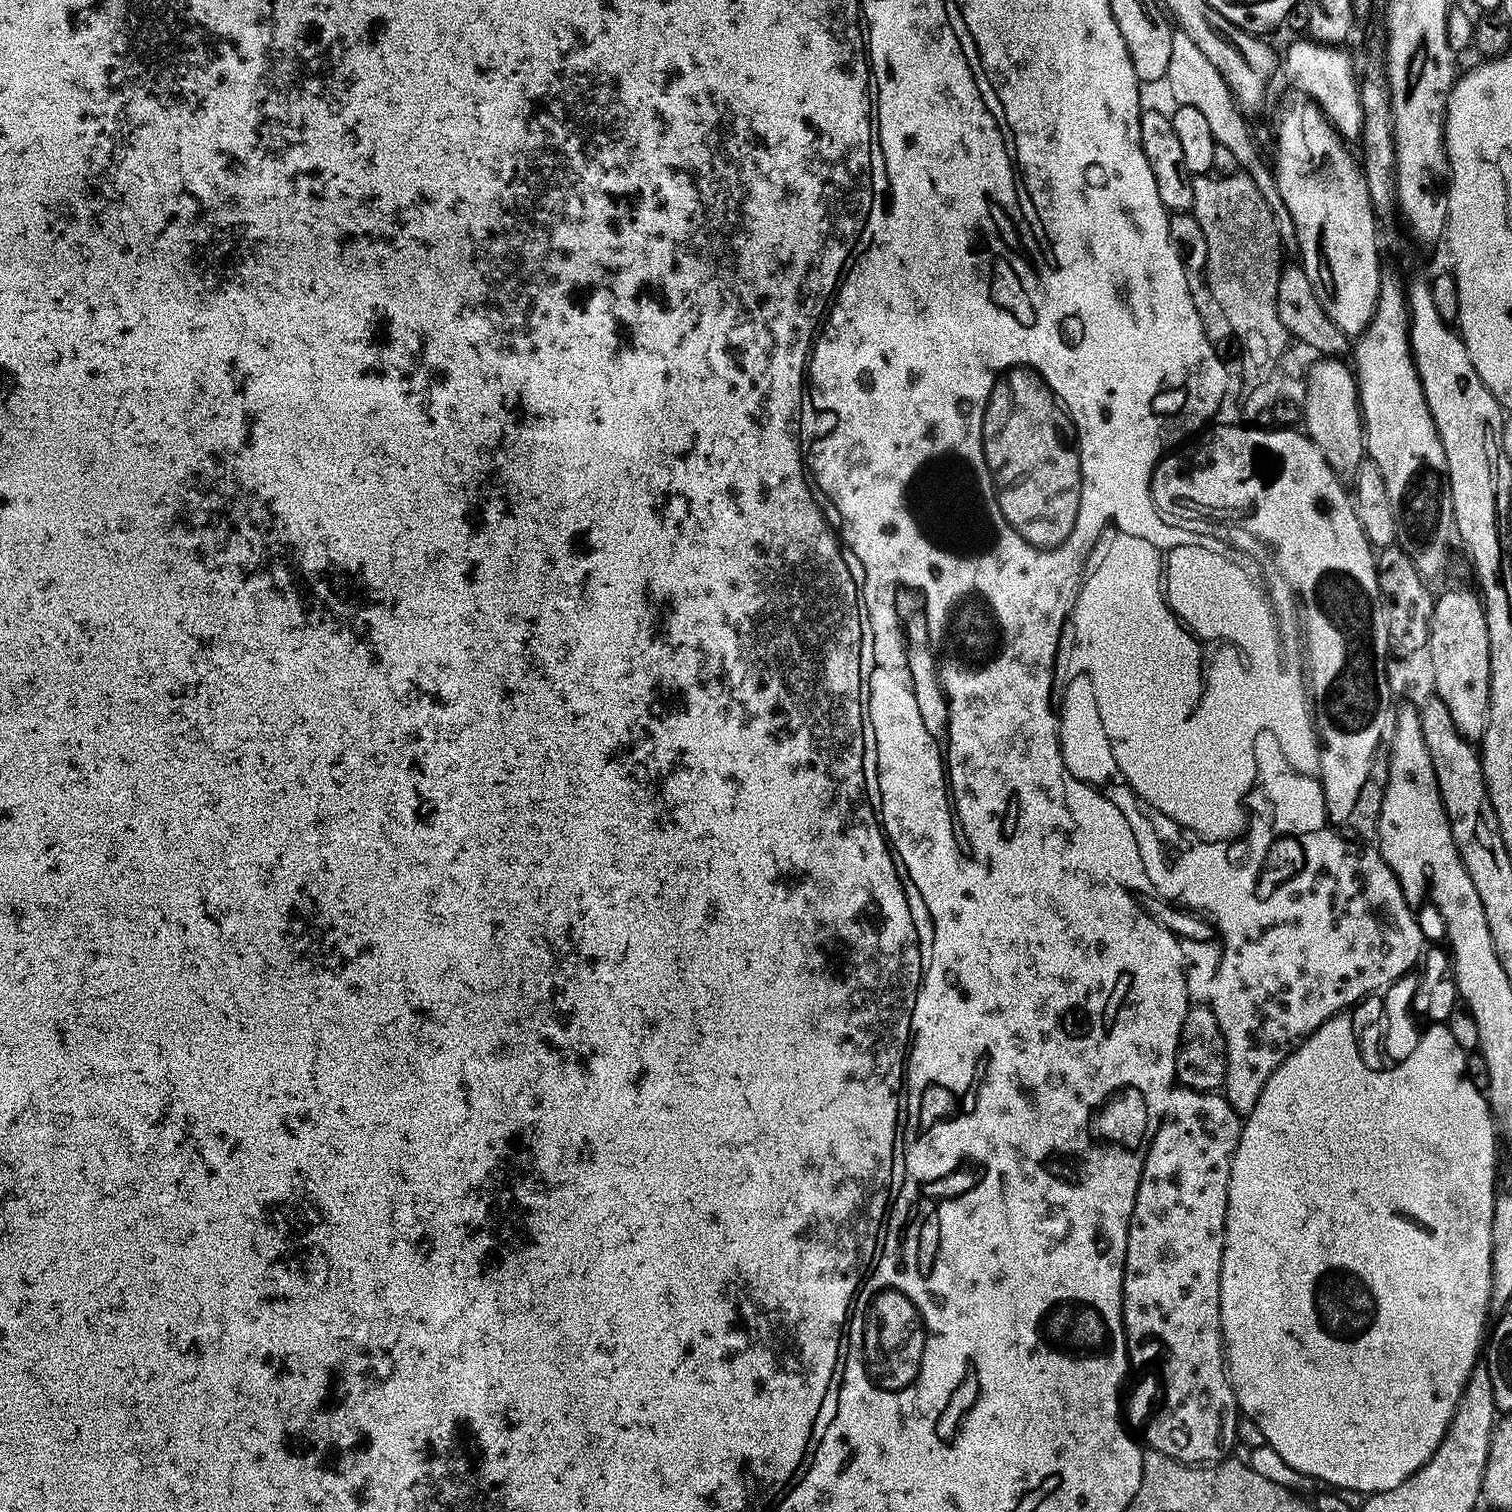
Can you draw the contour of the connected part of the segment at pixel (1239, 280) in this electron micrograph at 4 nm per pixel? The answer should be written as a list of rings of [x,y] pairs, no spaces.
[[[1215,175],[1197,176],[1192,180],[1194,190],[1194,213],[1199,226],[1205,234],[1209,262],[1206,271],[1208,288],[1212,291],[1212,300],[1220,307],[1226,323],[1232,327],[1236,340],[1240,343],[1240,352],[1244,355],[1244,380],[1248,386],[1256,388],[1271,380],[1281,367],[1284,353],[1290,347],[1290,335],[1278,316],[1279,283],[1286,267],[1286,253],[1283,243],[1274,226],[1274,215],[1270,212],[1262,194],[1248,175],[1224,176],[1215,180]]]

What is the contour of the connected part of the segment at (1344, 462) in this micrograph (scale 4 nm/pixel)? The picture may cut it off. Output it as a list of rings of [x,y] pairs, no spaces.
[[[1326,358],[1323,359],[1319,364],[1315,364],[1310,373],[1306,377],[1306,398],[1304,400],[1304,420],[1302,416],[1302,424],[1304,422],[1306,429],[1305,433],[1308,438],[1312,441],[1315,447],[1319,450],[1320,455],[1323,457],[1324,461],[1328,463],[1329,468],[1333,468],[1338,474],[1355,474],[1358,469],[1360,469],[1361,464],[1365,463],[1366,460],[1366,440],[1363,427],[1363,413],[1360,411],[1359,407],[1359,385],[1355,378],[1355,373],[1351,370],[1351,367],[1347,363],[1344,363],[1341,359]]]

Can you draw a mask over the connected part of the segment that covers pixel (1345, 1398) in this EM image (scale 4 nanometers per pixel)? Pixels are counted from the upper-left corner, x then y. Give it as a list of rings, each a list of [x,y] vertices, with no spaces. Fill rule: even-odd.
[[[1438,1026],[1438,1027],[1436,1027],[1436,1029],[1434,1029],[1434,1042],[1438,1042],[1438,1040],[1440,1040],[1440,1052],[1434,1052],[1434,1054],[1416,1054],[1416,1056],[1412,1056],[1412,1057],[1411,1057],[1411,1058],[1414,1058],[1414,1060],[1411,1060],[1411,1059],[1410,1059],[1410,1058],[1409,1058],[1409,1059],[1408,1059],[1408,1068],[1400,1068],[1400,1069],[1398,1069],[1398,1070],[1396,1070],[1396,1076],[1391,1076],[1391,1075],[1390,1075],[1390,1073],[1388,1073],[1388,1072],[1375,1072],[1375,1071],[1374,1071],[1374,1070],[1362,1070],[1362,1072],[1360,1072],[1360,1062],[1358,1062],[1358,1056],[1356,1056],[1356,1050],[1355,1050],[1355,1044],[1350,1044],[1350,1046],[1348,1046],[1348,1050],[1344,1050],[1344,1052],[1342,1052],[1342,1054],[1346,1054],[1346,1058],[1344,1058],[1344,1062],[1342,1062],[1342,1064],[1340,1064],[1340,1066],[1336,1066],[1336,1068],[1334,1068],[1334,1070],[1332,1070],[1332,1066],[1334,1066],[1334,1064],[1326,1064],[1326,1066],[1328,1066],[1328,1070],[1326,1070],[1326,1076],[1324,1076],[1324,1080],[1328,1080],[1328,1082],[1330,1082],[1330,1080],[1334,1080],[1334,1096],[1336,1096],[1336,1098],[1334,1098],[1334,1108],[1324,1108],[1324,1106],[1320,1106],[1320,1104],[1322,1104],[1322,1102],[1316,1102],[1316,1096],[1318,1096],[1318,1094],[1316,1094],[1316,1064],[1320,1064],[1320,1048],[1324,1048],[1324,1046],[1322,1046],[1322,1042],[1324,1042],[1324,1038],[1318,1038],[1318,1042],[1312,1042],[1312,1043],[1308,1043],[1308,1044],[1307,1044],[1307,1046],[1306,1046],[1306,1050],[1303,1050],[1303,1052],[1304,1052],[1304,1054],[1302,1054],[1302,1058],[1286,1058],[1286,1062],[1282,1062],[1282,1066],[1281,1066],[1281,1067],[1280,1067],[1280,1068],[1279,1068],[1279,1069],[1278,1069],[1278,1071],[1276,1071],[1276,1073],[1274,1073],[1274,1074],[1273,1074],[1273,1075],[1272,1075],[1272,1077],[1271,1077],[1271,1078],[1270,1078],[1270,1082],[1266,1082],[1266,1086],[1265,1086],[1265,1087],[1264,1087],[1264,1089],[1263,1089],[1263,1090],[1262,1090],[1262,1098],[1258,1098],[1258,1106],[1254,1106],[1254,1110],[1253,1110],[1253,1111],[1252,1111],[1252,1113],[1251,1113],[1251,1114],[1250,1114],[1250,1115],[1248,1115],[1248,1117],[1247,1117],[1247,1118],[1246,1118],[1246,1119],[1245,1119],[1245,1120],[1244,1120],[1244,1121],[1243,1121],[1243,1132],[1242,1132],[1242,1134],[1241,1134],[1241,1142],[1240,1142],[1240,1145],[1239,1145],[1239,1146],[1238,1146],[1238,1148],[1237,1148],[1237,1152],[1236,1152],[1236,1156],[1235,1156],[1235,1157],[1234,1157],[1234,1158],[1233,1158],[1233,1162],[1232,1162],[1232,1177],[1231,1177],[1231,1178],[1230,1178],[1230,1180],[1229,1180],[1229,1192],[1228,1192],[1228,1233],[1227,1233],[1227,1234],[1226,1234],[1226,1238],[1225,1238],[1225,1239],[1224,1239],[1224,1261],[1223,1261],[1223,1262],[1222,1262],[1222,1298],[1221,1298],[1221,1299],[1220,1299],[1220,1317],[1221,1317],[1221,1318],[1222,1318],[1222,1330],[1223,1330],[1223,1331],[1224,1331],[1224,1347],[1225,1347],[1225,1349],[1226,1349],[1226,1363],[1227,1363],[1227,1366],[1228,1366],[1228,1374],[1229,1374],[1229,1377],[1230,1377],[1230,1379],[1231,1379],[1231,1381],[1232,1381],[1232,1383],[1233,1383],[1233,1385],[1234,1385],[1234,1387],[1235,1387],[1235,1390],[1236,1390],[1236,1398],[1237,1398],[1237,1400],[1239,1400],[1239,1402],[1240,1402],[1240,1407],[1241,1407],[1241,1409],[1242,1409],[1242,1412],[1243,1412],[1243,1415],[1244,1415],[1244,1416],[1245,1416],[1245,1417],[1247,1417],[1247,1419],[1248,1419],[1248,1420],[1249,1420],[1249,1421],[1251,1421],[1251,1423],[1254,1423],[1254,1424],[1256,1424],[1256,1425],[1257,1425],[1257,1426],[1259,1426],[1259,1427],[1260,1427],[1260,1429],[1261,1429],[1261,1430],[1262,1430],[1262,1434],[1266,1434],[1266,1438],[1267,1438],[1267,1439],[1268,1439],[1268,1447],[1269,1447],[1269,1448],[1273,1448],[1273,1449],[1274,1449],[1274,1450],[1278,1450],[1278,1454],[1279,1454],[1279,1455],[1280,1455],[1280,1457],[1282,1457],[1282,1459],[1284,1459],[1284,1460],[1285,1460],[1285,1461],[1286,1461],[1286,1463],[1288,1463],[1288,1465],[1290,1465],[1290,1467],[1292,1467],[1292,1468],[1293,1468],[1293,1469],[1294,1469],[1294,1470],[1298,1470],[1298,1471],[1299,1471],[1299,1472],[1300,1472],[1300,1473],[1302,1473],[1302,1475],[1303,1475],[1303,1476],[1311,1476],[1311,1477],[1312,1477],[1312,1479],[1313,1479],[1313,1481],[1316,1481],[1316,1482],[1320,1482],[1320,1480],[1325,1480],[1325,1482],[1326,1482],[1326,1483],[1328,1483],[1328,1484],[1325,1484],[1325,1485],[1328,1485],[1328,1486],[1331,1486],[1331,1487],[1332,1487],[1332,1488],[1333,1488],[1333,1489],[1336,1489],[1336,1490],[1344,1490],[1344,1489],[1340,1489],[1340,1488],[1349,1488],[1349,1490],[1350,1490],[1350,1491],[1352,1491],[1352,1492],[1365,1492],[1365,1493],[1364,1493],[1364,1494],[1363,1494],[1363,1495],[1364,1495],[1364,1496],[1365,1496],[1365,1497],[1368,1497],[1368,1498],[1371,1498],[1371,1497],[1373,1497],[1373,1496],[1380,1496],[1380,1495],[1382,1495],[1382,1493],[1383,1493],[1383,1492],[1389,1492],[1389,1491],[1390,1491],[1390,1490],[1398,1490],[1398,1486],[1402,1486],[1402,1485],[1403,1485],[1403,1484],[1404,1484],[1404,1483],[1406,1483],[1406,1482],[1407,1482],[1407,1481],[1408,1481],[1408,1479],[1410,1479],[1410,1478],[1411,1478],[1411,1477],[1412,1477],[1412,1476],[1413,1476],[1413,1475],[1414,1475],[1414,1474],[1415,1474],[1415,1473],[1416,1473],[1416,1472],[1417,1472],[1417,1471],[1418,1471],[1418,1470],[1419,1470],[1419,1468],[1424,1468],[1424,1467],[1425,1467],[1425,1466],[1426,1466],[1426,1465],[1428,1465],[1428,1464],[1429,1464],[1429,1463],[1430,1463],[1430,1462],[1431,1462],[1431,1461],[1432,1461],[1432,1455],[1434,1455],[1434,1453],[1435,1453],[1435,1452],[1437,1452],[1437,1451],[1438,1451],[1438,1449],[1440,1449],[1440,1447],[1441,1447],[1441,1446],[1442,1446],[1442,1442],[1443,1442],[1443,1441],[1444,1441],[1444,1439],[1445,1439],[1445,1438],[1446,1438],[1446,1434],[1447,1434],[1447,1433],[1448,1433],[1448,1428],[1449,1428],[1449,1426],[1450,1426],[1450,1425],[1452,1425],[1452,1419],[1453,1419],[1453,1418],[1454,1418],[1454,1414],[1455,1414],[1455,1413],[1456,1413],[1456,1411],[1457,1411],[1457,1410],[1458,1410],[1458,1406],[1459,1406],[1459,1405],[1460,1405],[1460,1399],[1461,1399],[1461,1398],[1462,1398],[1462,1394],[1463,1394],[1463,1393],[1464,1393],[1464,1391],[1465,1391],[1465,1390],[1466,1390],[1466,1386],[1467,1386],[1467,1385],[1468,1385],[1468,1383],[1469,1383],[1469,1382],[1470,1382],[1470,1378],[1471,1378],[1471,1377],[1472,1377],[1472,1372],[1473,1372],[1473,1370],[1475,1370],[1475,1368],[1476,1368],[1476,1367],[1477,1367],[1477,1366],[1478,1366],[1478,1365],[1479,1365],[1479,1364],[1480,1364],[1480,1363],[1481,1363],[1481,1360],[1482,1360],[1482,1349],[1483,1349],[1483,1348],[1484,1348],[1484,1347],[1485,1347],[1485,1344],[1486,1344],[1486,1329],[1487,1329],[1487,1328],[1488,1328],[1488,1327],[1489,1327],[1489,1324],[1488,1324],[1488,1316],[1489,1316],[1489,1317],[1490,1317],[1490,1309],[1491,1309],[1491,1307],[1492,1307],[1492,1247],[1493,1247],[1493,1246],[1494,1246],[1494,1206],[1495,1206],[1495,1205],[1496,1205],[1496,1190],[1497,1190],[1497,1187],[1498,1187],[1498,1171],[1497,1171],[1497,1172],[1496,1172],[1496,1144],[1497,1144],[1497,1148],[1498,1148],[1498,1129],[1497,1129],[1497,1127],[1496,1127],[1496,1121],[1495,1121],[1495,1120],[1493,1120],[1493,1119],[1492,1119],[1492,1109],[1491,1109],[1491,1108],[1489,1108],[1489,1106],[1488,1106],[1488,1102],[1487,1102],[1487,1099],[1486,1099],[1486,1096],[1485,1096],[1485,1093],[1482,1093],[1482,1092],[1479,1092],[1479,1090],[1477,1090],[1477,1089],[1476,1089],[1476,1088],[1475,1088],[1475,1087],[1474,1087],[1474,1085],[1473,1085],[1473,1084],[1472,1084],[1472,1083],[1471,1083],[1471,1081],[1470,1081],[1470,1080],[1469,1080],[1469,1077],[1468,1077],[1468,1056],[1467,1056],[1467,1055],[1466,1055],[1466,1051],[1465,1051],[1465,1052],[1464,1052],[1464,1048],[1463,1048],[1463,1046],[1462,1046],[1462,1045],[1460,1045],[1460,1044],[1459,1044],[1459,1042],[1458,1042],[1458,1041],[1456,1041],[1456,1036],[1455,1036],[1455,1034],[1454,1034],[1454,1033],[1452,1033],[1452,1032],[1451,1032],[1451,1030],[1450,1030],[1450,1029],[1448,1029],[1448,1028],[1450,1028],[1450,1027],[1448,1027],[1448,1026]],[[1376,1096],[1382,1096],[1382,1098],[1386,1098],[1386,1106],[1382,1106],[1382,1108],[1366,1108],[1366,1102],[1372,1102],[1372,1100],[1376,1100]]]

